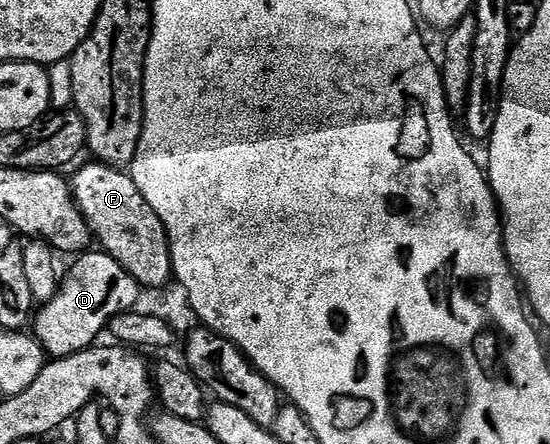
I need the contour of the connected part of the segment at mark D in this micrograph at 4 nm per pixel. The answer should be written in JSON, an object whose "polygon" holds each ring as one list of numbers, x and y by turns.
{"polygon":[[85,251,75,258,69,273,63,274,60,289,54,299,43,302,34,317,34,333,49,358,60,358,80,353,97,344,96,336,109,328,112,318,120,313,131,313,140,301,142,287,129,273,116,262,109,253,103,251]]}

